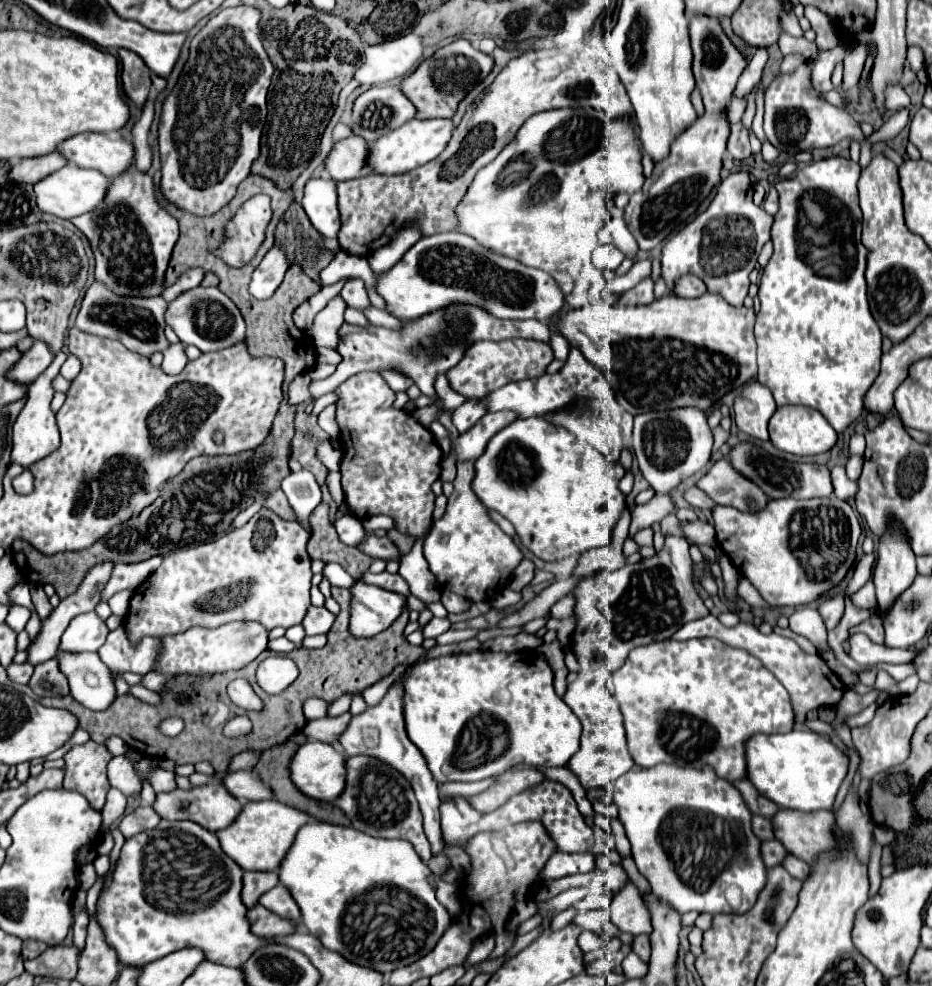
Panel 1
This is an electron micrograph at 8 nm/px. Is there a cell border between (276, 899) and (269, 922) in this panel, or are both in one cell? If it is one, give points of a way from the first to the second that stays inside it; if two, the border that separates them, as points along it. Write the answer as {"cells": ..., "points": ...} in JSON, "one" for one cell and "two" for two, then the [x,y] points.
{"cells":"two","points":[[259,904],[262,904],[266,909],[270,909],[276,915],[293,919],[299,924]]}

